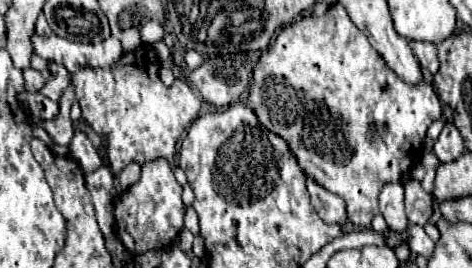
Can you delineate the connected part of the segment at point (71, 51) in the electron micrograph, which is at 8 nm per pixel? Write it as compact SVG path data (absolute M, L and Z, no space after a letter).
M33 35L31 41L37 55L41 55L43 59L53 59L57 63L63 63L70 75L74 74L79 67L109 69L123 53L121 42L113 36L97 45L93 43L83 45L55 35L51 37Z

